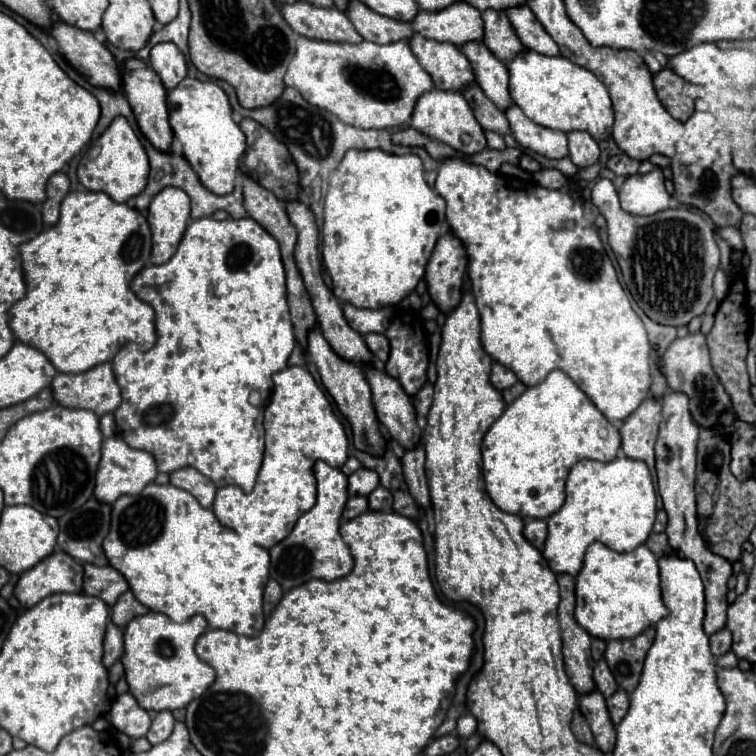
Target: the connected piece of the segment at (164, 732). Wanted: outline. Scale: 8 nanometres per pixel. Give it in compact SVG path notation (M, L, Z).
M169 710L159 712L159 714L155 716L155 720L153 720L149 732L147 732L147 740L149 740L151 744L159 744L159 742L167 740L167 738L171 736L173 726L175 726L175 718L173 718L173 714L171 714Z

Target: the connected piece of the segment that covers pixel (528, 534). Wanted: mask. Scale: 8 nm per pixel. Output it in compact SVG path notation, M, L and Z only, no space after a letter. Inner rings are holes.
M529 520L525 524L523 534L537 550L543 550L543 544L545 544L545 538L547 538L547 522L545 520Z

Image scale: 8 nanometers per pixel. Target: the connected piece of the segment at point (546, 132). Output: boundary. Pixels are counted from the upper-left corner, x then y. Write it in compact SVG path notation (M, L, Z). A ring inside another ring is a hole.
M511 104L505 110L509 120L511 136L523 146L547 158L565 158L567 156L567 134L561 130L545 128L531 122L521 108Z

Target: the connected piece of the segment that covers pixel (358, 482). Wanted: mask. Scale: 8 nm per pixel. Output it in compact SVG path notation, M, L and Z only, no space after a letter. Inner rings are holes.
M359 468L349 476L349 496L355 496L355 494L367 496L371 494L371 490L375 490L375 486L379 486L379 474L375 470Z

